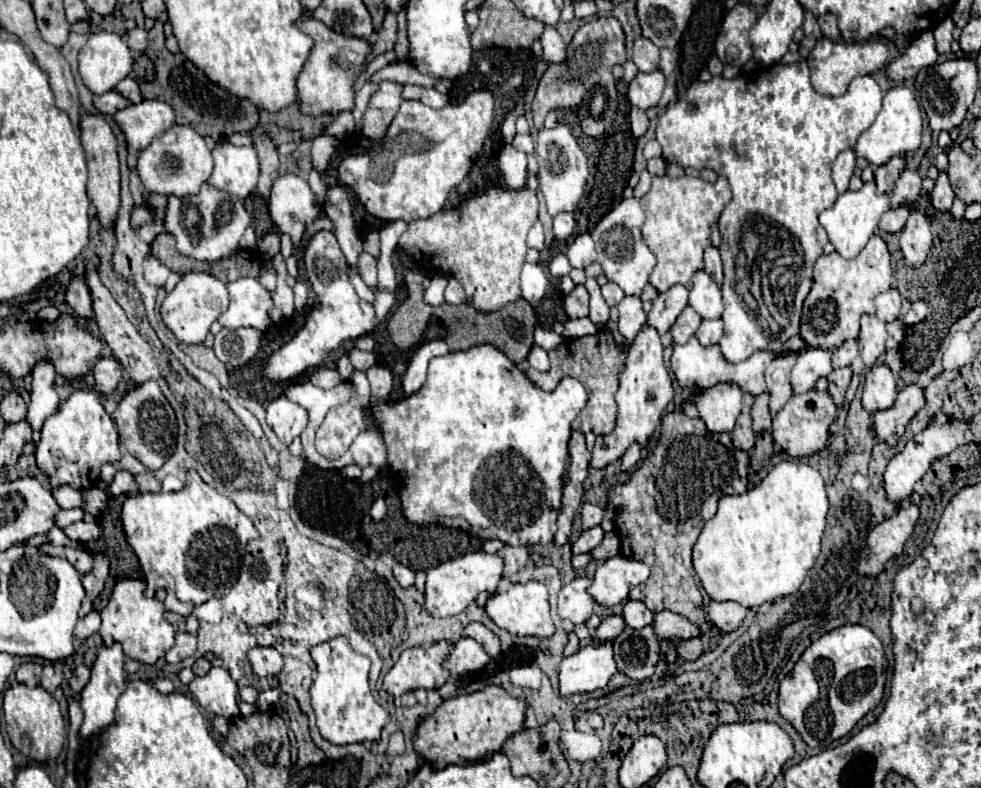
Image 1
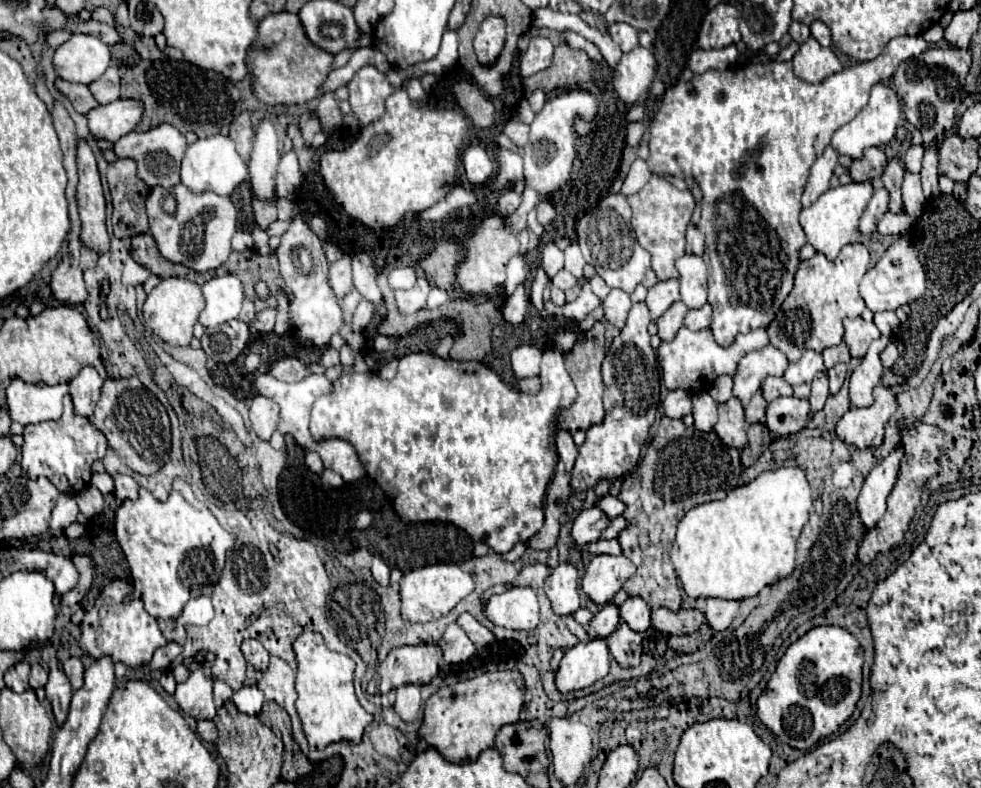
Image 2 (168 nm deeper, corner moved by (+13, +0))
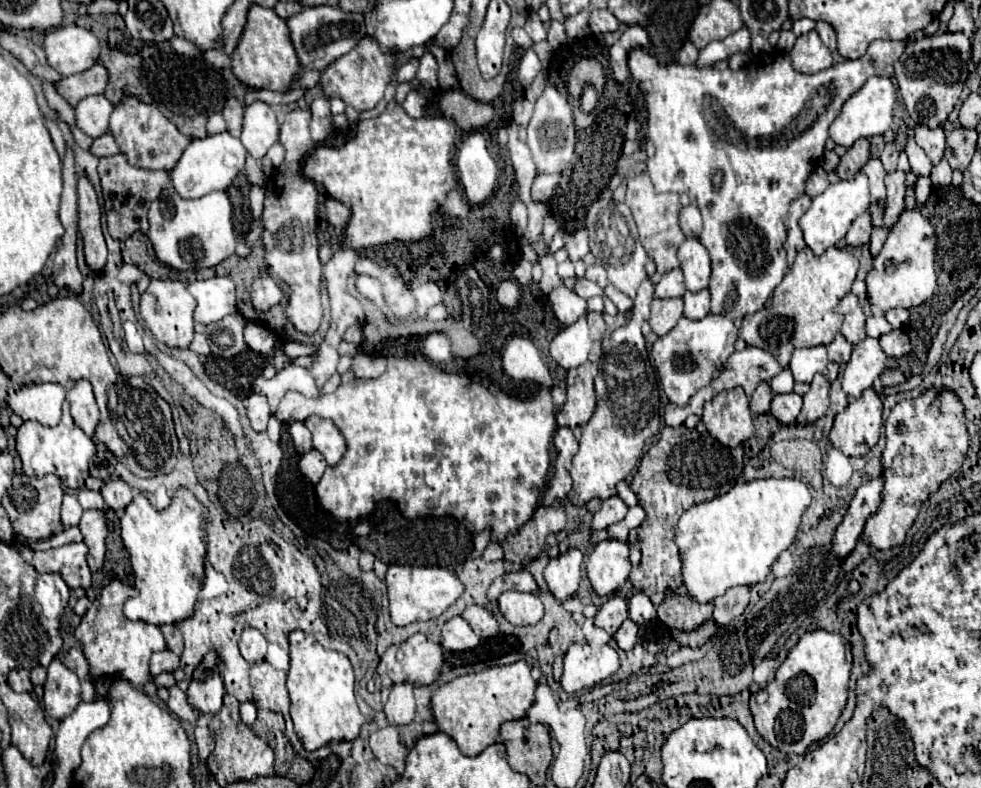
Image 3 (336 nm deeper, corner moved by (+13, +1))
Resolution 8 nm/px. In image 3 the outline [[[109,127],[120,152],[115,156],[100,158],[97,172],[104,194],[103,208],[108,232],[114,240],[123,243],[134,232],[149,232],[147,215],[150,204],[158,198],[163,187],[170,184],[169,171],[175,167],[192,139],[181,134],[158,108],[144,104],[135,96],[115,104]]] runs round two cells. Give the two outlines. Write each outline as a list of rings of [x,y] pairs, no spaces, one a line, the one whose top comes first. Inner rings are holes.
[[[129,96],[122,103],[115,104],[109,127],[119,151],[128,157],[130,164],[149,170],[171,171],[192,140],[189,136],[181,134],[176,126],[158,111],[158,108],[144,104],[135,99],[135,96]]]
[[[121,152],[115,156],[100,158],[97,170],[104,194],[103,208],[106,211],[106,224],[110,236],[123,243],[134,235],[134,232],[147,234],[150,204],[158,198],[163,187],[170,184],[169,171],[138,168],[130,164],[128,157]]]

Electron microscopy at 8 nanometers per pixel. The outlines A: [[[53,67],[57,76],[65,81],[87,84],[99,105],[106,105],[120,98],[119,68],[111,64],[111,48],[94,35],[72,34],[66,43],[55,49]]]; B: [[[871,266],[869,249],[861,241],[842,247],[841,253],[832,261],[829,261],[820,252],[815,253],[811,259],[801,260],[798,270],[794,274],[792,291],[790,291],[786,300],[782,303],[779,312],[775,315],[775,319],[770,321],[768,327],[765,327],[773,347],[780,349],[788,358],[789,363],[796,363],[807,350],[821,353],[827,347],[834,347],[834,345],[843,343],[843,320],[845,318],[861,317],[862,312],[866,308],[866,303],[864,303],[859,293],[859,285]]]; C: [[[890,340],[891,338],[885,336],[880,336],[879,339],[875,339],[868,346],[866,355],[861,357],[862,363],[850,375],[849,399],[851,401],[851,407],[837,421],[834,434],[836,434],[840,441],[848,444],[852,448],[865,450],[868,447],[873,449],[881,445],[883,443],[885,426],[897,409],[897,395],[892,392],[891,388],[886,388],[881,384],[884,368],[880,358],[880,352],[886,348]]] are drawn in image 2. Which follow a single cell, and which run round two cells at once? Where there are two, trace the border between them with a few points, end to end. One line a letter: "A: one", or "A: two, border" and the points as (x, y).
A: two, border (111, 64), (100, 76), (87, 84)
B: one
C: two, border (880, 384), (872, 390), (873, 402), (871, 404), (862, 407), (851, 406)

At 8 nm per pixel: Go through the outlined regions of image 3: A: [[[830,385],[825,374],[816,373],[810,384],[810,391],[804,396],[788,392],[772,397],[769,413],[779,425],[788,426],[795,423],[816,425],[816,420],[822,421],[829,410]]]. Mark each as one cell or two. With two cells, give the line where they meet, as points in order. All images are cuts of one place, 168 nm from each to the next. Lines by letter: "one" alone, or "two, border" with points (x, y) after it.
A: two, border (803, 396), (801, 409), (796, 419), (797, 422)

